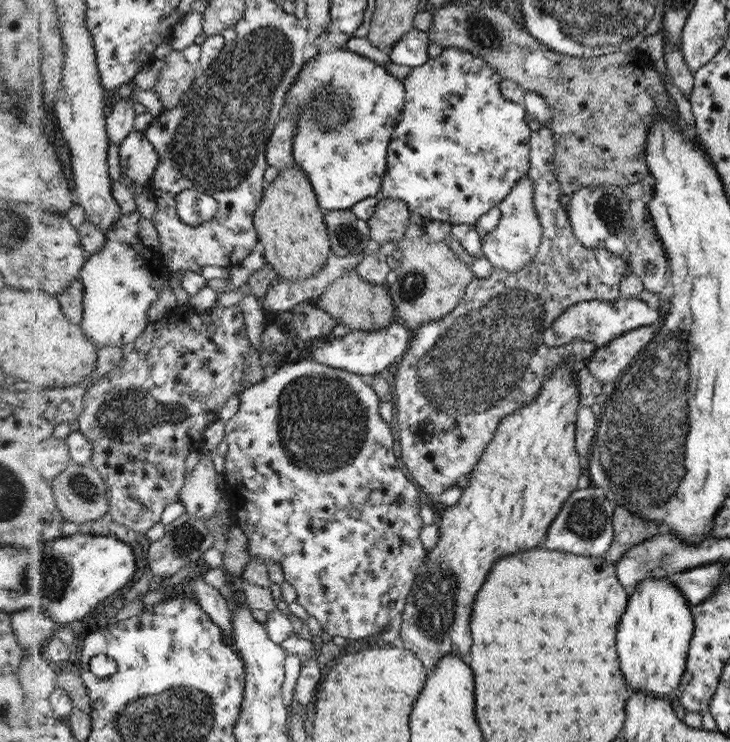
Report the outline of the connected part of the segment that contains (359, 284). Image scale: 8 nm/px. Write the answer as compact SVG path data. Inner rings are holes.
M353 268L347 270L338 280L326 288L326 291L318 298L318 306L325 309L338 325L348 326L351 332L363 330L372 332L390 326L397 321L396 305L387 290L386 284L374 284L364 280Z

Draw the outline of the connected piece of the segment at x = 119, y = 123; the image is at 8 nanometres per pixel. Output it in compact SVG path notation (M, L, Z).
M127 97L115 104L112 112L108 116L109 135L111 141L121 146L126 142L128 136L134 132L134 124L138 118L134 97Z

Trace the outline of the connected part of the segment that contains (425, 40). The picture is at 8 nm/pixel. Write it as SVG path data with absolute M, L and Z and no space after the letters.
M415 28L405 36L402 36L399 43L394 44L389 58L394 64L414 69L429 62L429 46L429 34L426 31L422 32Z

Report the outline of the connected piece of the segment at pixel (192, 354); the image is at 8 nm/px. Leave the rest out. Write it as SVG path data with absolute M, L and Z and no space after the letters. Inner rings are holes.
M190 301L181 306L176 305L170 315L161 319L161 326L164 326L162 334L160 322L156 325L152 322L141 338L123 346L122 362L88 391L80 418L80 430L94 443L95 453L90 464L102 473L106 481L112 506L109 519L144 534L162 523L167 508L179 502L179 496L187 483L186 460L192 452L203 450L205 431L221 419L220 414L230 399L245 390L248 356L253 350L247 316L238 308L231 310L222 302L218 303L211 311L212 320L219 327L196 328L192 336L182 330L182 318L176 322L170 320L170 316L174 316L174 312L182 312L182 308L194 306ZM202 338L206 344L200 344ZM134 458L150 460L150 480L148 464L138 464Z

